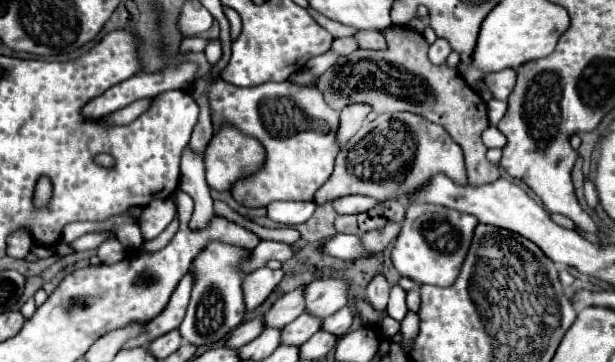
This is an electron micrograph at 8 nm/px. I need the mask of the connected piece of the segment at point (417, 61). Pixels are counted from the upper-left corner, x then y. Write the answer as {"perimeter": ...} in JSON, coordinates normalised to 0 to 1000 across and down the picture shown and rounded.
{"perimeter":[[[634,69],[621,80],[621,97],[631,119],[624,141],[579,135],[579,163],[553,163],[553,174],[517,213],[514,240],[524,251],[530,285],[546,307],[556,307],[572,285],[589,285],[611,312],[667,307],[686,318],[689,329],[719,345],[751,406],[761,506],[784,511],[810,494],[813,456],[790,439],[790,401],[780,384],[784,362],[793,351],[790,279],[758,235],[741,185],[732,185],[728,174],[706,180],[696,163],[696,113],[686,91],[667,75]]]}

